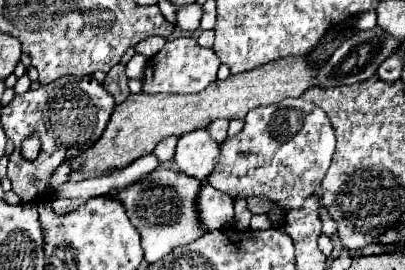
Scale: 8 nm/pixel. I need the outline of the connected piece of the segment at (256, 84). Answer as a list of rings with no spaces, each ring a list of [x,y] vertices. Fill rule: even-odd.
[[[286,58],[264,64],[262,68],[254,68],[250,72],[228,76],[226,80],[214,80],[198,94],[130,94],[114,108],[100,140],[94,142],[86,152],[68,160],[72,168],[68,182],[80,182],[122,170],[140,156],[150,154],[154,146],[170,134],[182,136],[192,130],[206,128],[218,118],[244,118],[252,108],[274,104],[288,96],[300,96],[304,90],[314,86],[314,76],[316,68],[308,66],[306,58]]]

